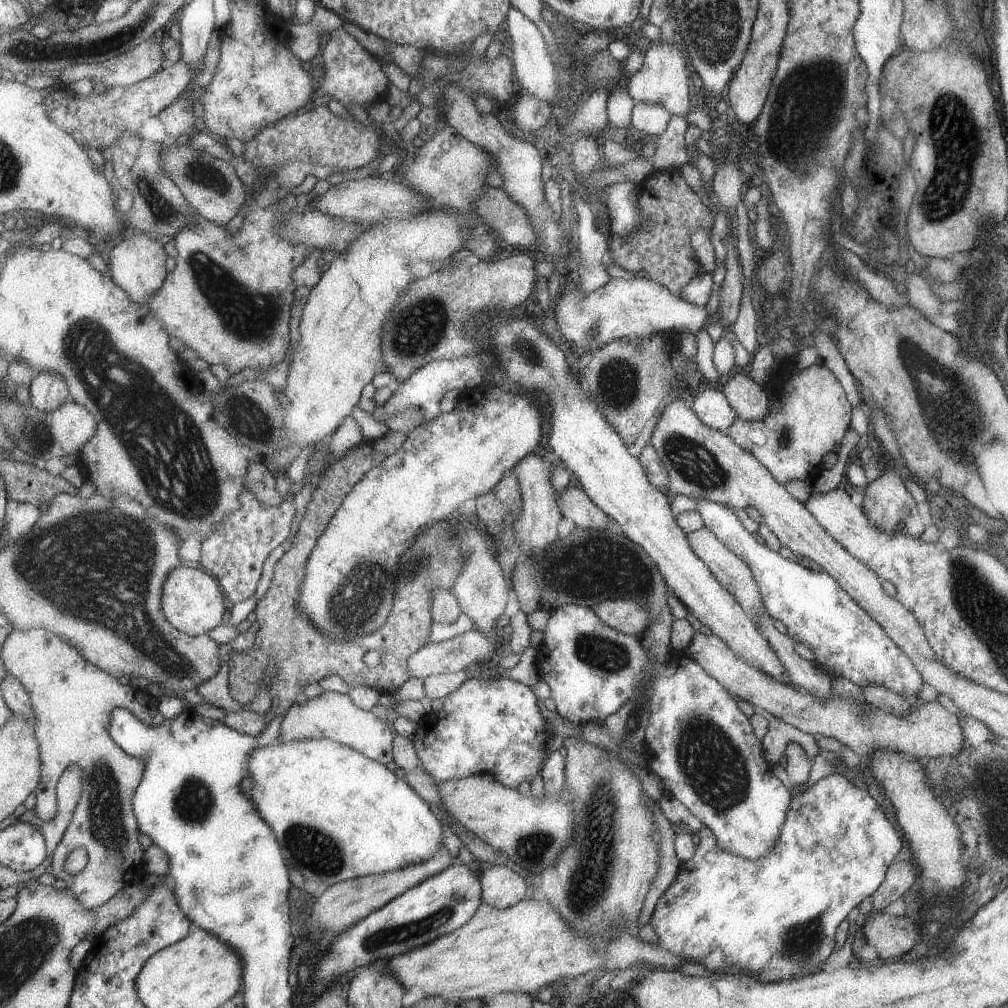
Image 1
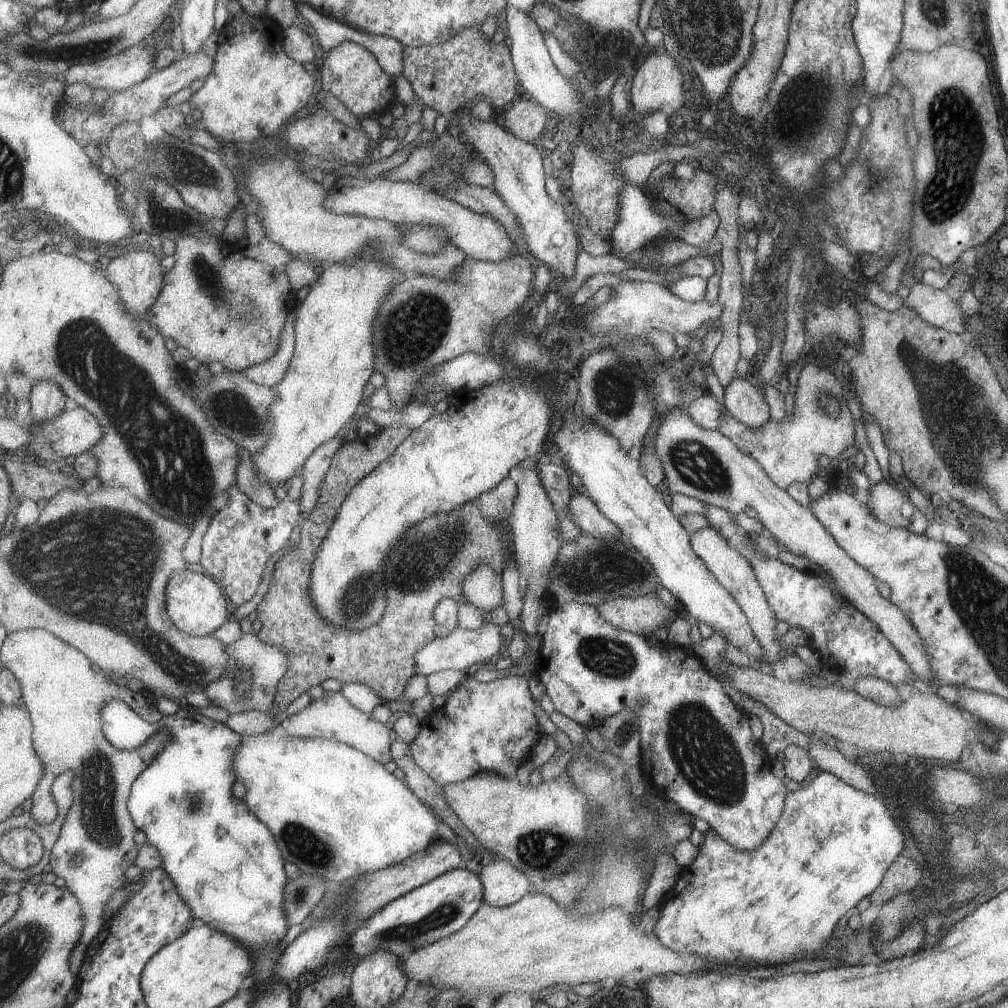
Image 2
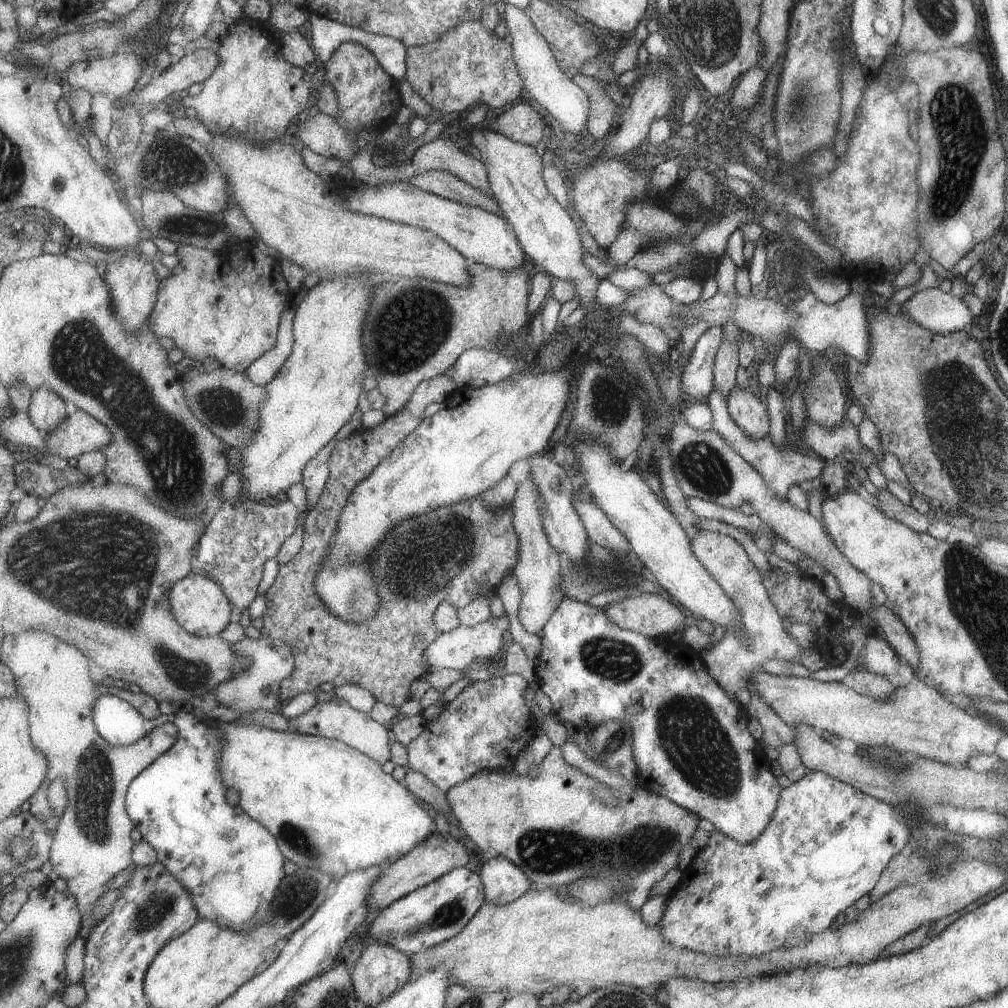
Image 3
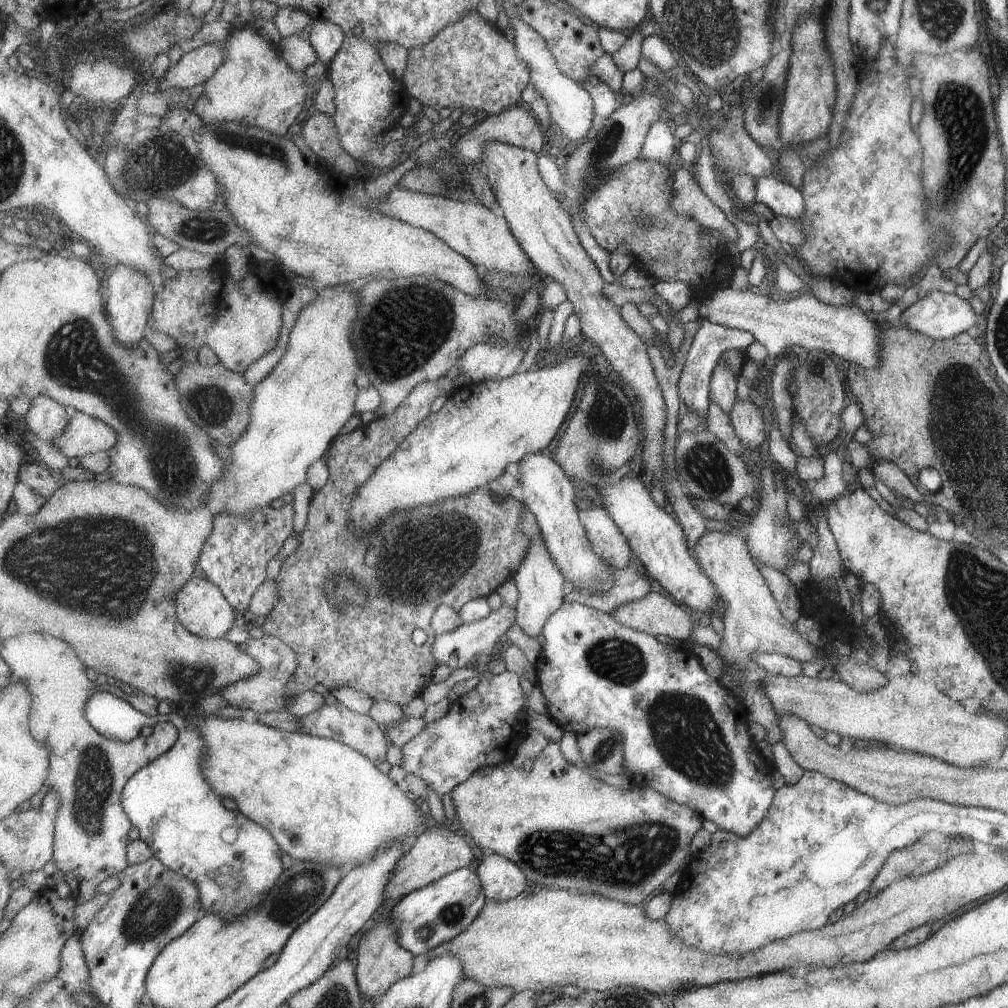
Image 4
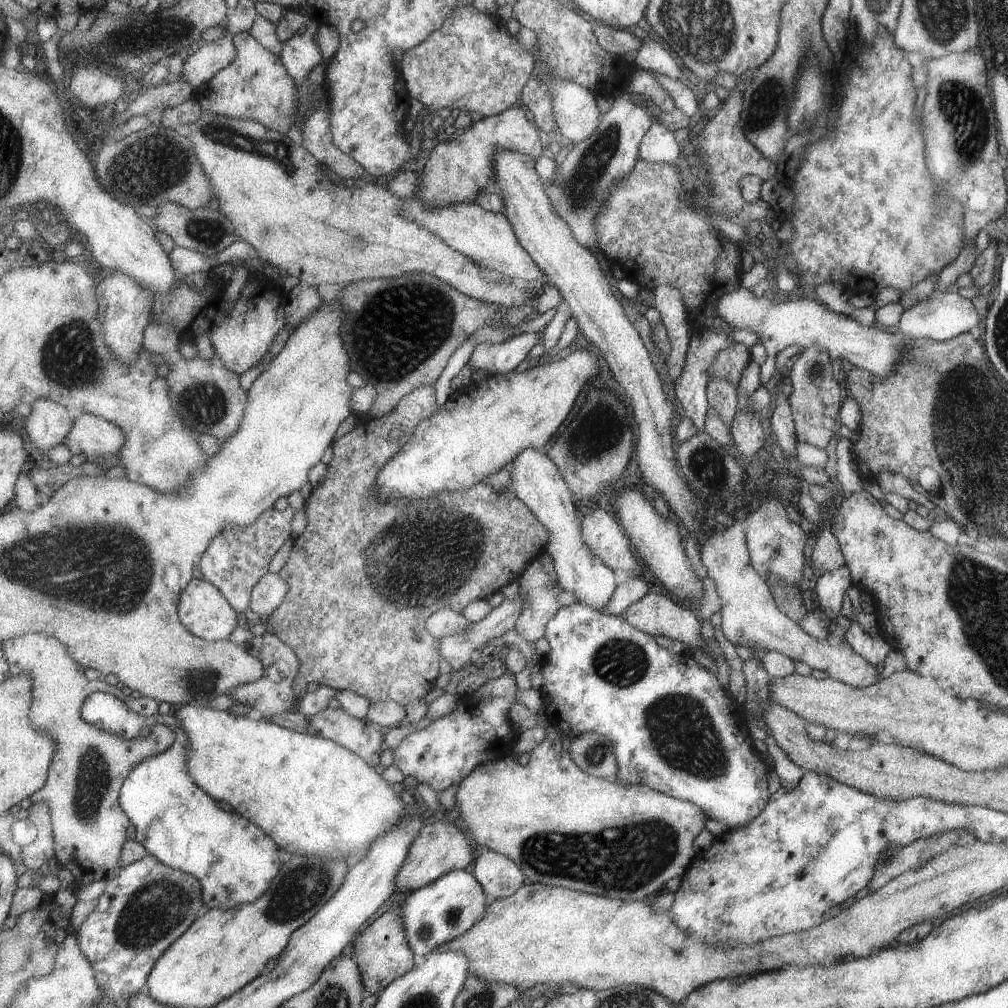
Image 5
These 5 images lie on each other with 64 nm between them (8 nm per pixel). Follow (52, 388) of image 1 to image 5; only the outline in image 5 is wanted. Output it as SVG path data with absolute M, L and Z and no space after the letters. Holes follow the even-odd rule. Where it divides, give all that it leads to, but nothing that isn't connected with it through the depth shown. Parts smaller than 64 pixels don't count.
M39 400L33 404L33 414L27 420L27 434L39 452L49 452L61 446L71 434L75 422L69 410L55 400Z

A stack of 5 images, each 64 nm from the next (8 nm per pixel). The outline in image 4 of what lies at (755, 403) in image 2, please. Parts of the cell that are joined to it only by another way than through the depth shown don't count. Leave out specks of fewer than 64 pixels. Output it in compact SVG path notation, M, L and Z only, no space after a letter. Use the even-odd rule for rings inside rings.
M739 400L733 404L729 418L731 418L731 426L735 428L735 434L737 434L739 442L743 442L745 450L749 452L749 450L759 448L759 444L765 438L765 432L763 432L763 420L761 420L757 408L749 400L747 402Z

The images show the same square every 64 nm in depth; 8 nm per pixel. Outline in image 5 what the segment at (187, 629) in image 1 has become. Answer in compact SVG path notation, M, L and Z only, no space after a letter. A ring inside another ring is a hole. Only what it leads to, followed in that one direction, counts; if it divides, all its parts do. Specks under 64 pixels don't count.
M191 580L187 590L183 592L181 604L179 604L179 618L183 620L183 624L195 636L199 636L203 640L209 640L209 642L227 640L229 634L239 624L239 616L237 614L239 612L235 610L231 600L221 592L221 588L217 588L213 582L207 582L207 580Z

